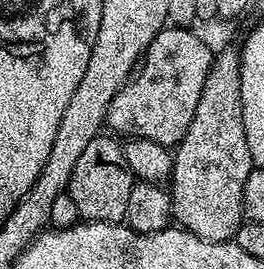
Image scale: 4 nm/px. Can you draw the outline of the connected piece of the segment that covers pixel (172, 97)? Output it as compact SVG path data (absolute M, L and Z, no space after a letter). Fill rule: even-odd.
M167 26L152 38L136 71L108 106L106 124L111 133L123 132L126 138L152 138L152 142L160 142L168 149L182 141L192 114L196 114L204 78L208 78L215 58L209 46L190 31L194 30L186 26Z

